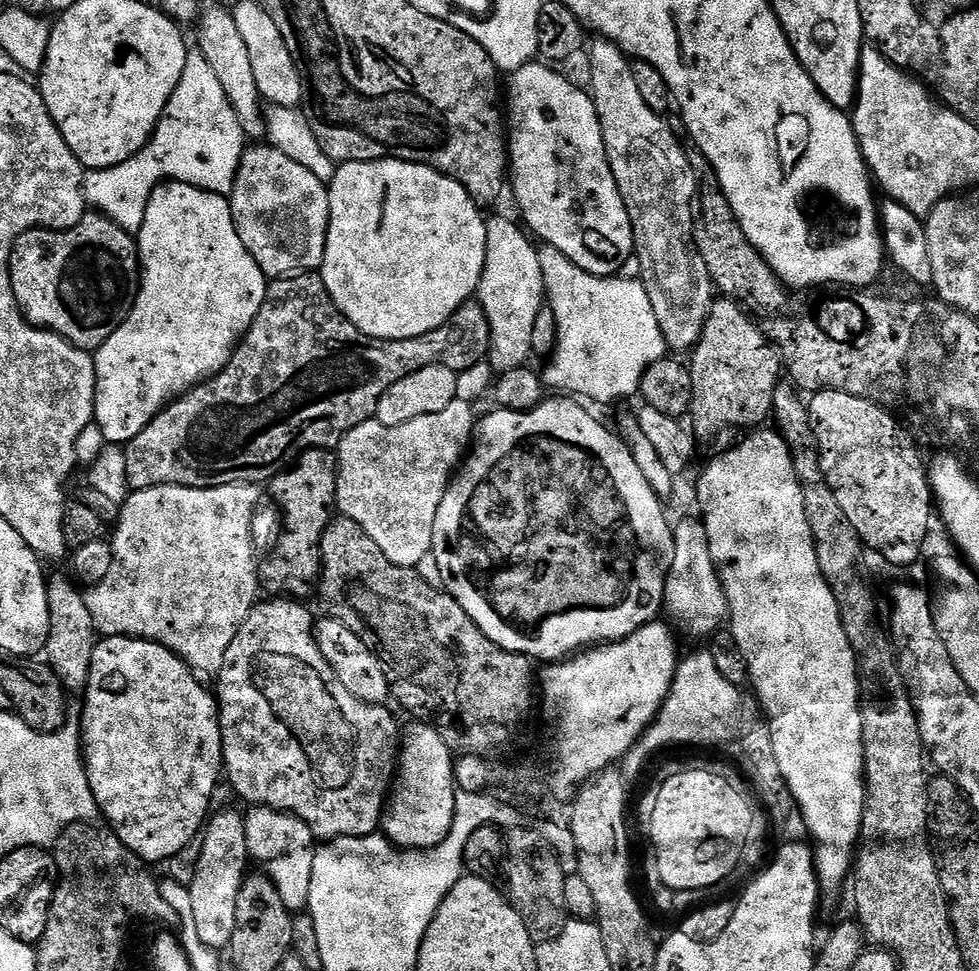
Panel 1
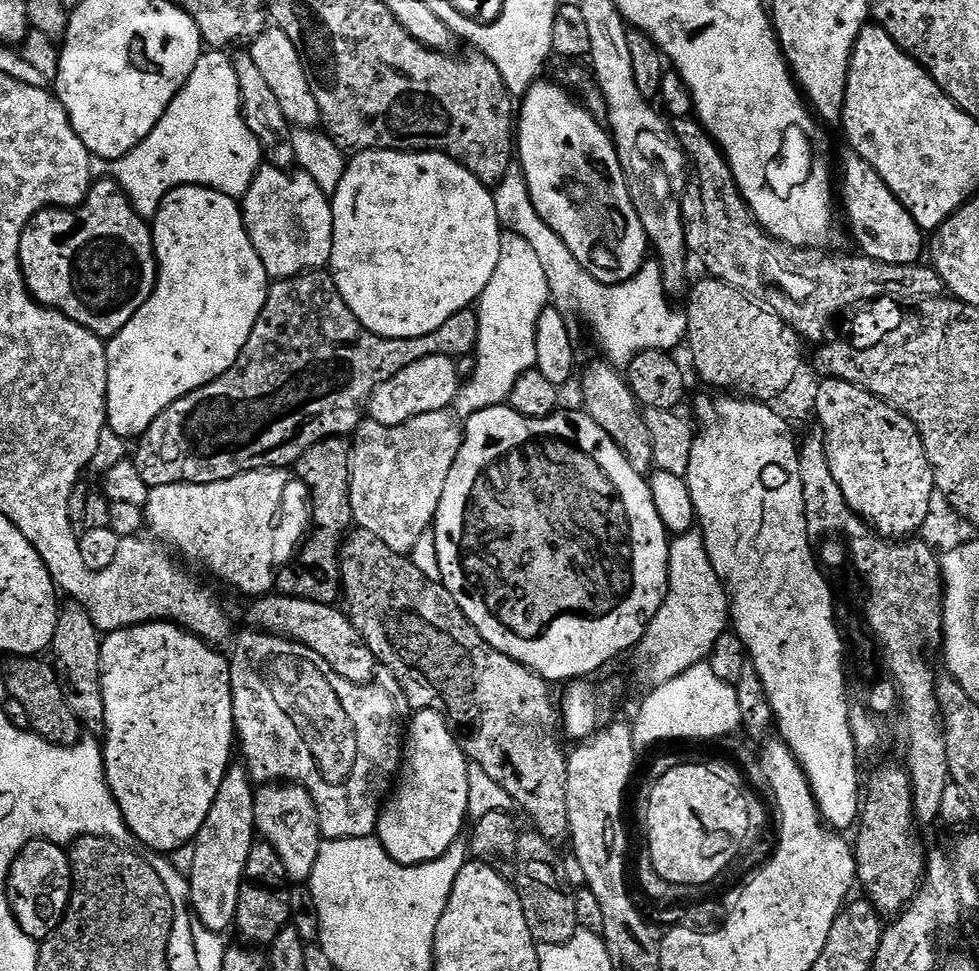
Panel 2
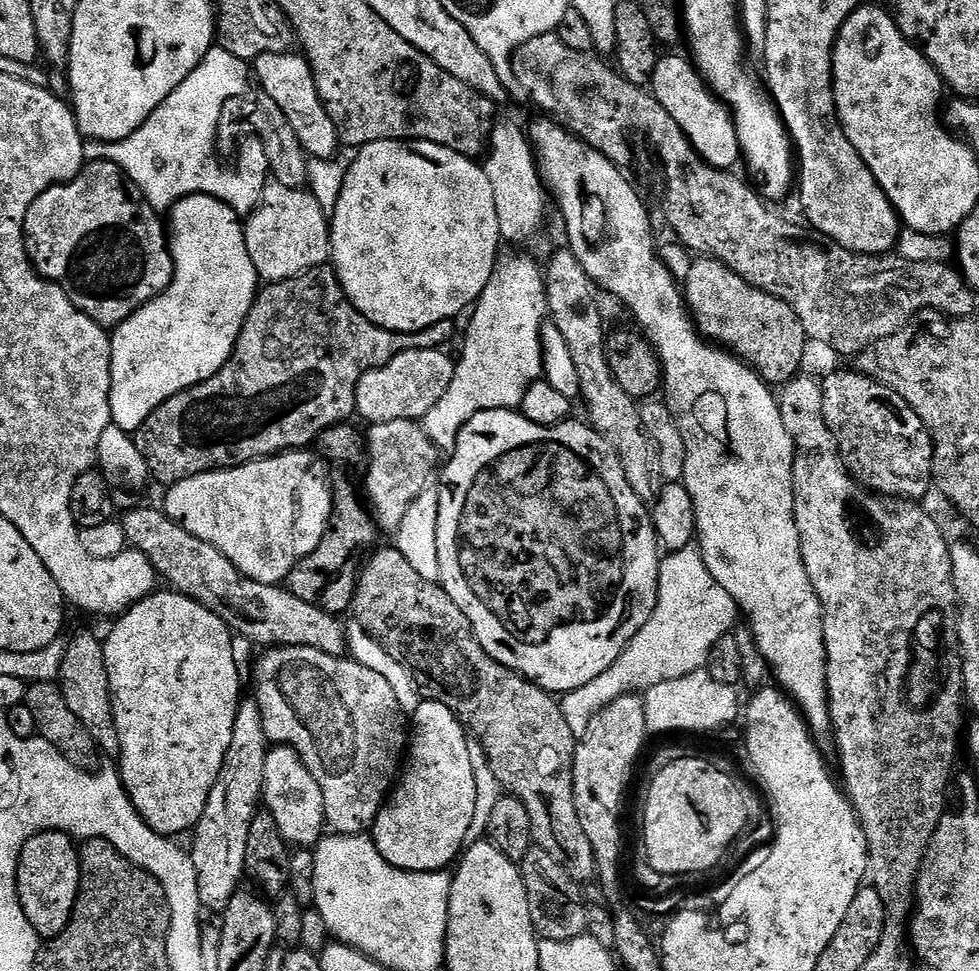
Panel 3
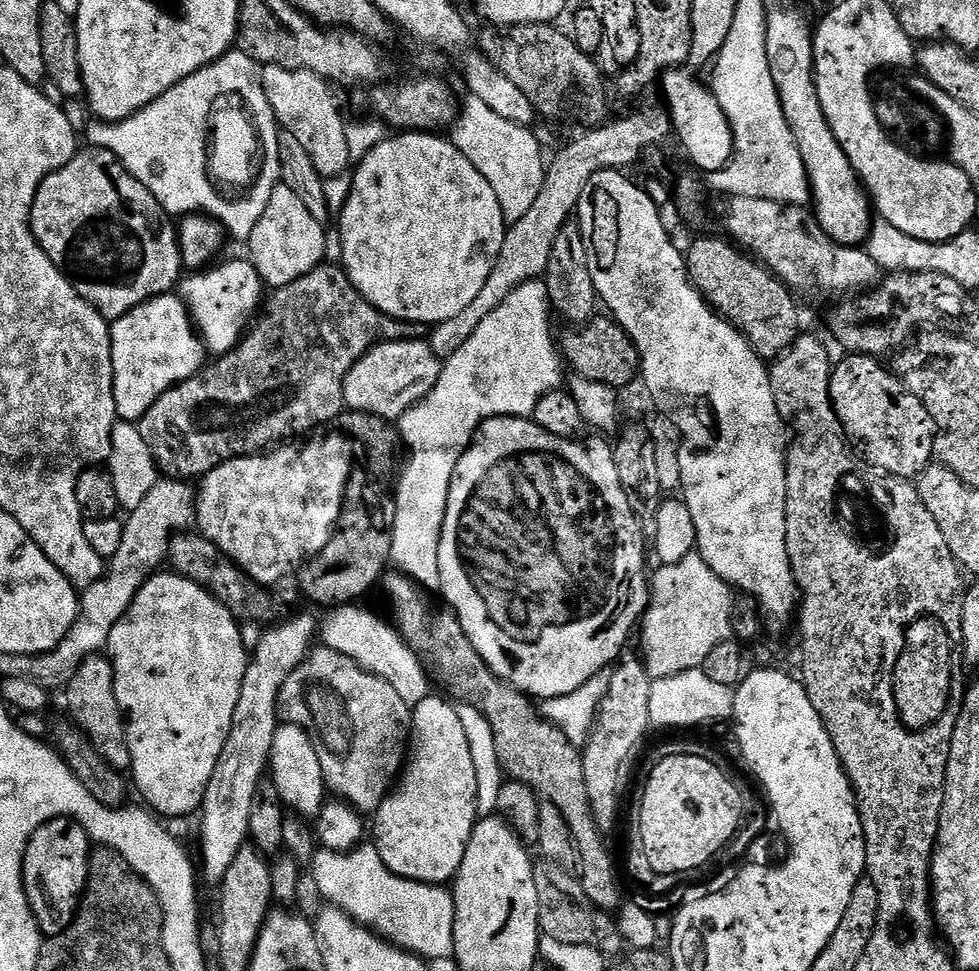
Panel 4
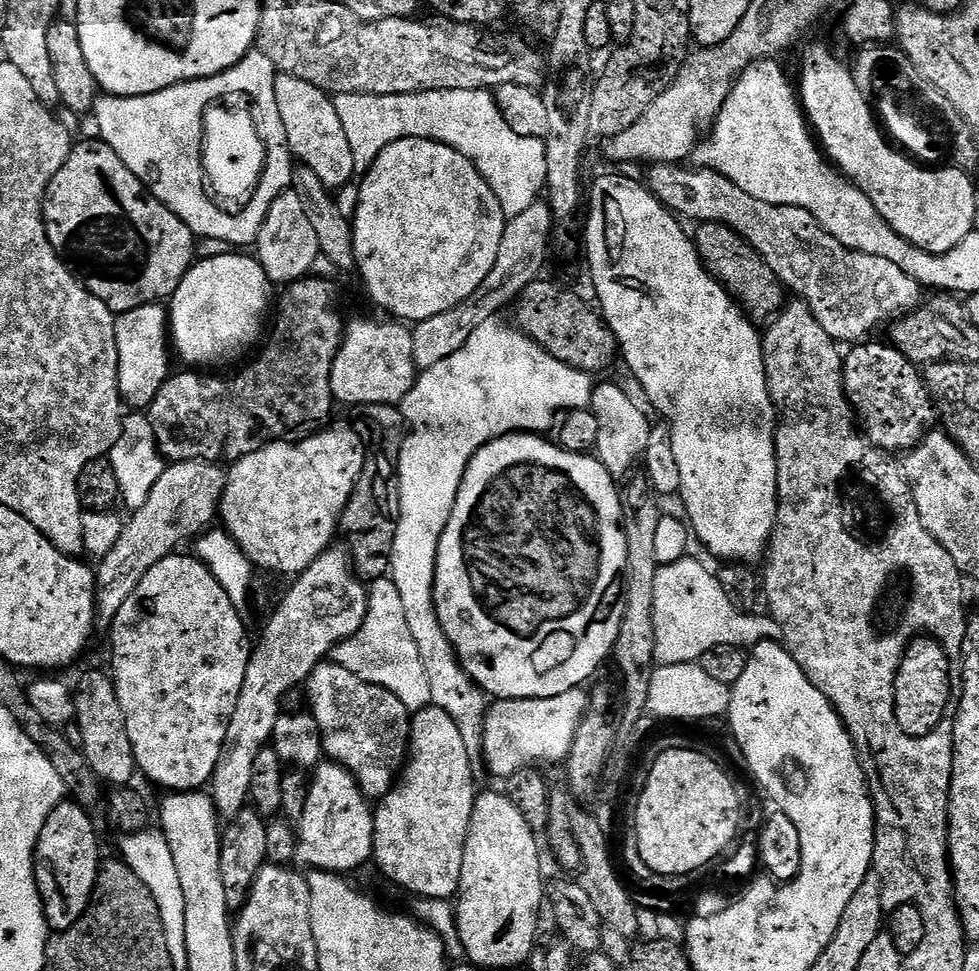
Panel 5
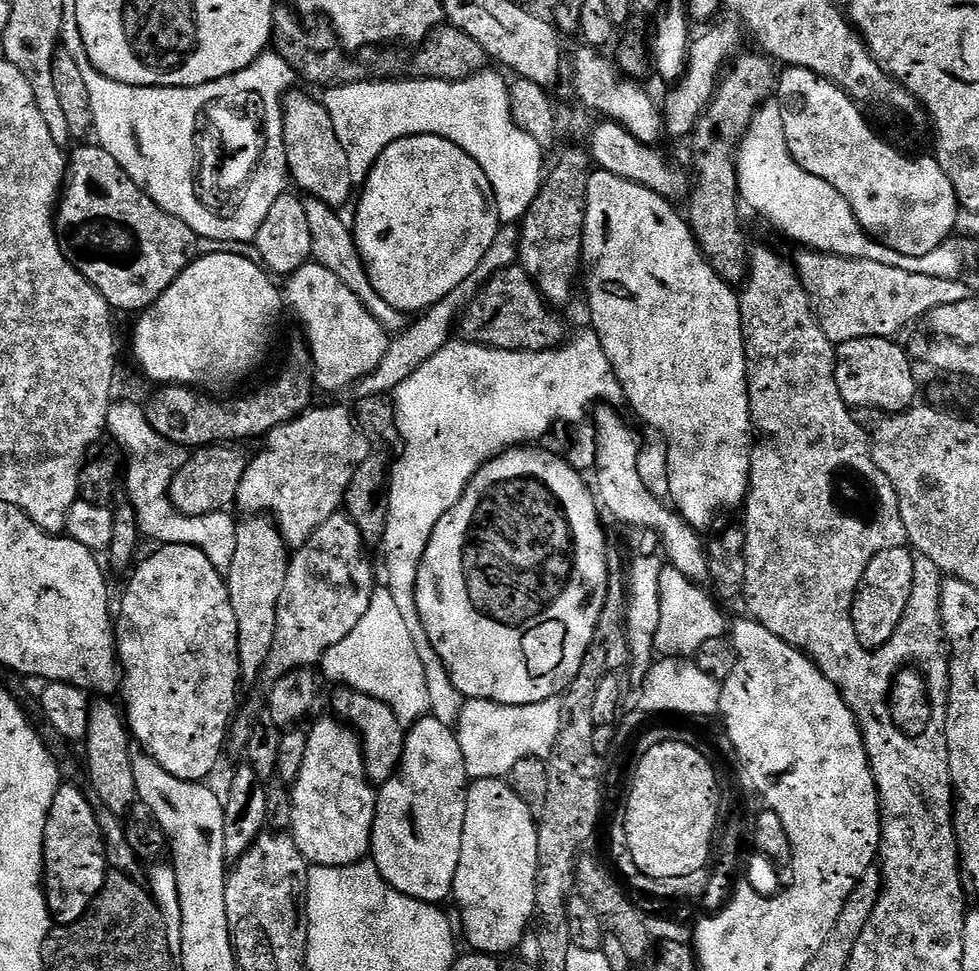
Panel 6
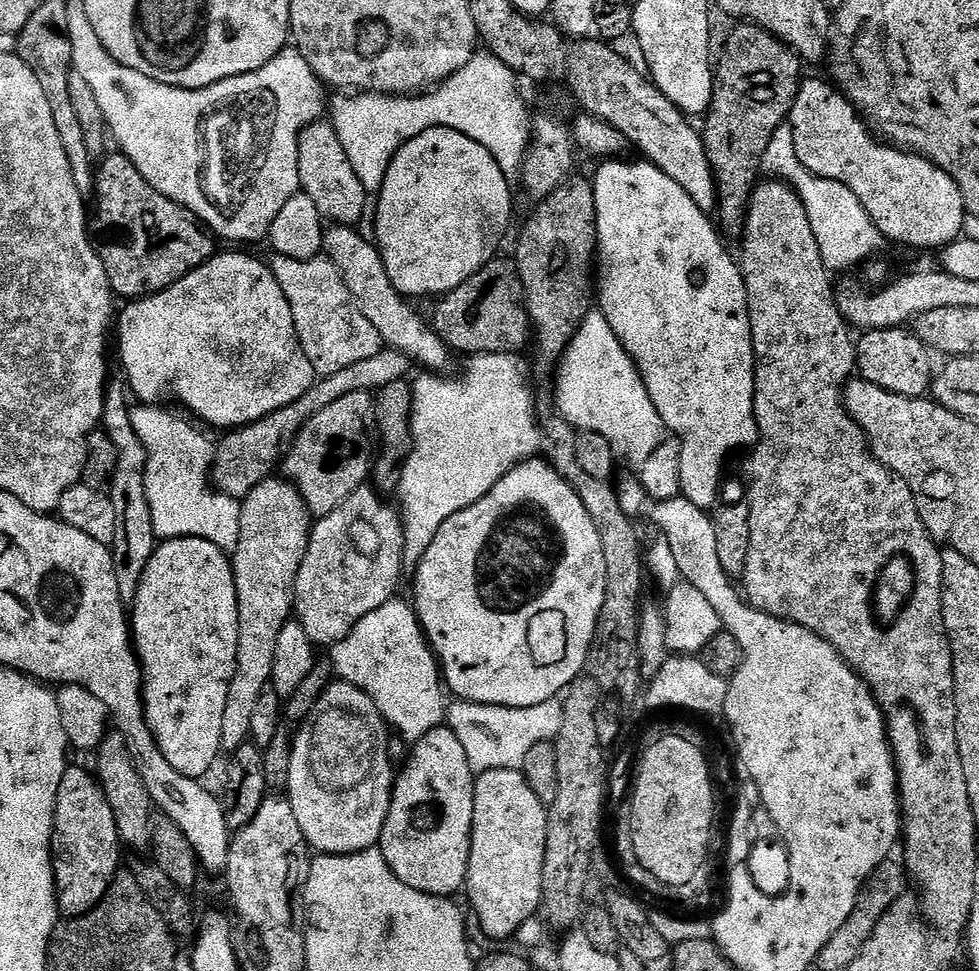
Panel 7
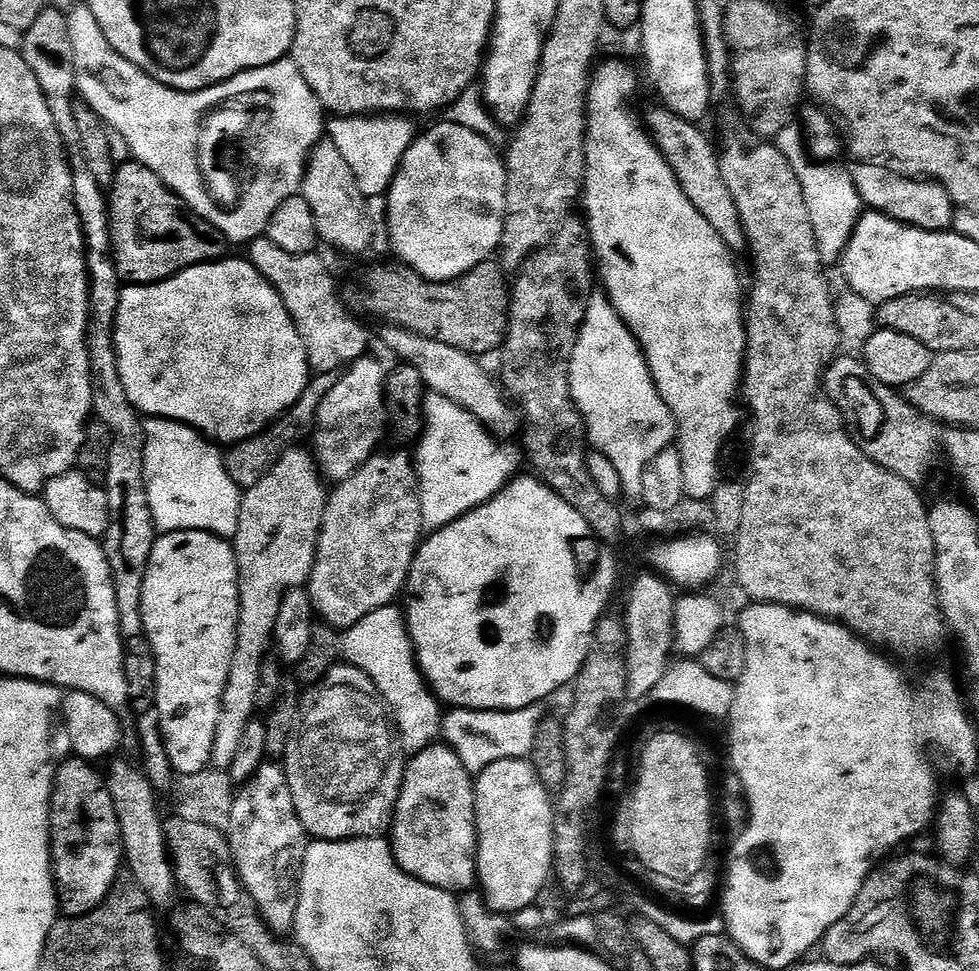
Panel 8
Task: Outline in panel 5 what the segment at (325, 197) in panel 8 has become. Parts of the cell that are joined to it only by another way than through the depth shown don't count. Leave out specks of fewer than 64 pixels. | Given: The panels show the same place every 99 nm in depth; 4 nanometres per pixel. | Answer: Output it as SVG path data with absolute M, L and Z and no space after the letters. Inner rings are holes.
M283 74L276 77L274 94L282 126L286 126L286 138L293 157L303 167L314 170L314 174L322 178L329 190L337 190L351 176L355 177L357 170L354 166L354 154L350 150L346 130L342 130L342 118L338 118L333 97L310 82L302 82L302 78Z

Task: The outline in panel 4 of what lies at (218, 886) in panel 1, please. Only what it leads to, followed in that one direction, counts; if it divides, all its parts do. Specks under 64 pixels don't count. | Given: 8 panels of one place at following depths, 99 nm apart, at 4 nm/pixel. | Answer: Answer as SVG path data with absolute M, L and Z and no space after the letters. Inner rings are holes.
M304 612L301 616L290 617L277 628L268 628L263 633L258 648L250 654L248 669L242 678L242 694L238 694L238 706L234 710L234 722L226 738L226 746L222 746L218 766L214 766L210 786L206 786L202 811L198 816L204 884L206 882L218 886L222 878L226 878L226 870L230 870L238 850L249 843L250 801L254 798L254 790L269 771L268 759L278 727L280 688L304 657L313 651L312 639L316 640L317 636L317 618L315 620L310 613Z

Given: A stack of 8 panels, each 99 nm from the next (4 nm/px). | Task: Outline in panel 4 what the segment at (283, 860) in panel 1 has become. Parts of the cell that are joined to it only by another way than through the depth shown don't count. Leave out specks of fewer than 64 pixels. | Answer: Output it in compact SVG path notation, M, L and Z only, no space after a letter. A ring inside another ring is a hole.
M287 722L281 723L274 734L274 746L268 759L270 779L278 790L285 809L303 818L319 816L326 803L322 762L318 762L318 745L312 740L315 740L313 733L305 728Z

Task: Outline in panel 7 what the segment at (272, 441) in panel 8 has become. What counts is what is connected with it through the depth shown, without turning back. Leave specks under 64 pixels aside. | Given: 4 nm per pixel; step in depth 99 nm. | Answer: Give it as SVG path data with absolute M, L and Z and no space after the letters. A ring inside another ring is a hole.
M384 346L374 358L365 358L354 366L346 366L338 370L338 374L330 374L317 379L315 384L298 398L298 402L290 402L290 406L279 408L274 414L262 418L258 422L248 424L244 428L229 431L224 441L215 445L215 456L211 468L211 483L217 489L232 497L243 498L250 494L264 480L277 471L283 457L296 440L296 435L304 429L304 424L314 414L326 410L330 402L338 402L338 398L346 398L346 394L371 392L375 394L380 388L405 379L409 374L410 361L398 350Z

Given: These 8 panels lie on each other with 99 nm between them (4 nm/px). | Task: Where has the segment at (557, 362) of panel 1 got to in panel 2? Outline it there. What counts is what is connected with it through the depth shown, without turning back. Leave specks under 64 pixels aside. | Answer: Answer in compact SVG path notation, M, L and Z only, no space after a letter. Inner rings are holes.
M519 167L509 168L493 191L495 210L501 227L505 231L518 234L526 239L541 263L546 275L548 295L551 303L565 314L577 312L588 323L594 339L605 352L607 363L626 366L639 352L658 350L671 353L685 343L688 334L688 317L683 311L675 312L668 305L669 293L664 290L664 279L660 266L655 262L645 262L640 273L621 284L598 282L570 254L570 246L554 233L530 201L529 188L524 173Z

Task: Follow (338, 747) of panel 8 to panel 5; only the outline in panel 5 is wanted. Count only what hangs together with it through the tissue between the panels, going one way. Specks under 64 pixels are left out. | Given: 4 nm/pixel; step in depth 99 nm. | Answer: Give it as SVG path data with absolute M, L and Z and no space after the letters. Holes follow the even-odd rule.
M321 762L316 765L310 776L306 810L298 823L298 843L296 855L309 864L309 869L324 872L352 874L355 868L371 861L374 856L374 812L358 782L343 766L335 762Z

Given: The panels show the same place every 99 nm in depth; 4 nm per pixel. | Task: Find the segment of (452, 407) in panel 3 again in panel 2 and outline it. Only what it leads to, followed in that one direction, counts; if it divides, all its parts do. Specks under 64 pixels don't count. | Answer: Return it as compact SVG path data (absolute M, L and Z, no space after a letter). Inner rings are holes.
M505 231L500 238L500 253L498 266L494 266L494 278L486 286L478 301L478 342L474 353L476 369L472 377L465 379L460 386L460 393L456 396L454 412L457 417L467 418L473 416L478 410L499 408L507 401L510 390L514 390L514 382L522 378L522 374L533 371L536 366L536 331L538 330L538 314L549 307L550 297L546 275L542 271L537 253L533 251L530 243L518 234Z

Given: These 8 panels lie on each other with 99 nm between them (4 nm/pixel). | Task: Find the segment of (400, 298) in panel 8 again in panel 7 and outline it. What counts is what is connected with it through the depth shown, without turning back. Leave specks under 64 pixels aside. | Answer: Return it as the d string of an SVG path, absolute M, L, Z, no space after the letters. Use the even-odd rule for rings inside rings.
M493 258L483 266L480 267L476 273L470 278L466 278L466 282L462 282L454 289L453 292L445 292L439 297L438 303L440 305L436 308L436 313L433 314L432 320L430 316L431 327L437 332L437 334L442 338L442 342L446 342L449 346L449 349L453 353L456 352L465 352L465 357L471 358L474 356L484 356L489 352L490 354L520 354L523 353L523 348L530 344L530 325L528 322L528 310L524 307L524 287L520 281L520 275L516 269L515 259L508 258L508 260L500 260L501 258Z

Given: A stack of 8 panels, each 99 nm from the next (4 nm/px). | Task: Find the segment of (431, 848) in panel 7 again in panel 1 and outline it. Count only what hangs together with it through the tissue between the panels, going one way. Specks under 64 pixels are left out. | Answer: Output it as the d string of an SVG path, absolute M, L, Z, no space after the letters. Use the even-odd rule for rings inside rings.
M412 722L412 725L408 729L405 727L402 732L398 767L394 783L390 789L388 802L384 805L383 835L387 836L388 841L401 850L438 846L444 841L446 834L450 834L450 826L454 822L457 791L456 765L452 749L444 741L439 730L432 727L432 725L423 722Z

